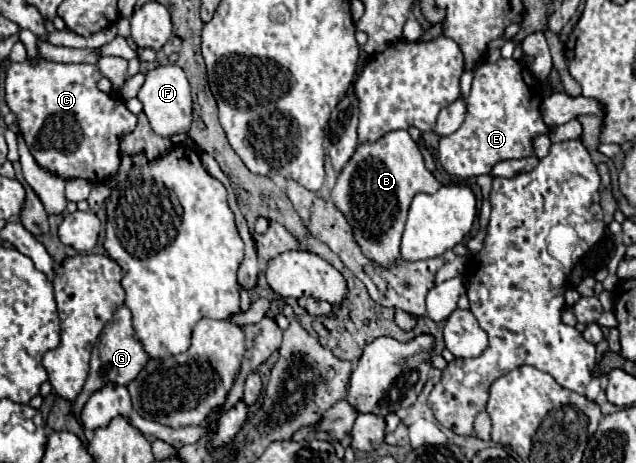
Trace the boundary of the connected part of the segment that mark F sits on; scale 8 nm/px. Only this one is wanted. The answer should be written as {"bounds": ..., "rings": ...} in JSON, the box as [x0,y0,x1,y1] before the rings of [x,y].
{"bounds":[138,64,192,138],"rings":[[[176,64],[156,66],[146,74],[146,82],[138,92],[138,100],[144,104],[144,114],[156,134],[168,138],[176,134],[190,134],[192,124],[192,90],[184,70]]]}

